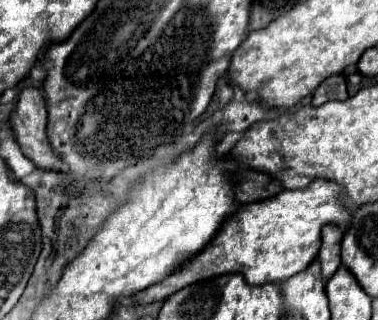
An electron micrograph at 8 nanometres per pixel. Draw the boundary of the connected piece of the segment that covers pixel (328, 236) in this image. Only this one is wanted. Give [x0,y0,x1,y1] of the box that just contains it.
[319,225,345,281]

